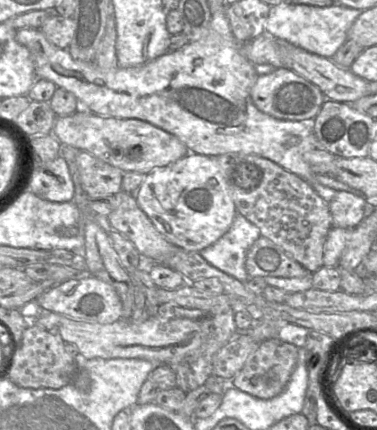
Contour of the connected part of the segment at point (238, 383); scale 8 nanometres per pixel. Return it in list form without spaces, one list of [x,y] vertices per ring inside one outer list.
[[[277,338],[265,340],[260,343],[240,372],[229,382],[229,386],[259,399],[271,399],[287,387],[298,358],[298,347]]]

